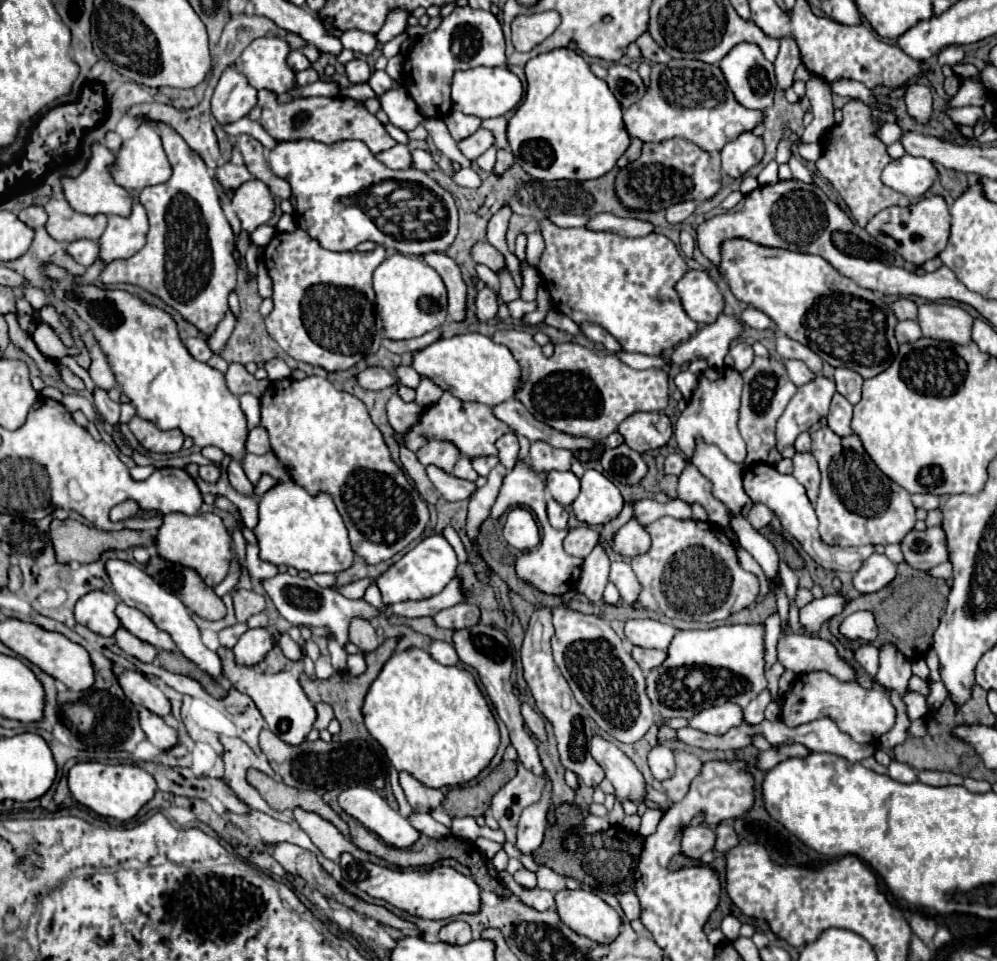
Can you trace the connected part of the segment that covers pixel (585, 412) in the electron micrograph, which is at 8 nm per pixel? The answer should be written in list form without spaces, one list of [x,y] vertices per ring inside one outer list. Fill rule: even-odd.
[[[498,330],[492,340],[508,346],[514,358],[522,364],[524,386],[516,392],[516,398],[536,420],[560,432],[588,436],[602,442],[634,412],[664,410],[668,404],[668,376],[658,368],[634,370],[616,354],[598,356],[596,352],[572,342],[556,344],[554,354],[546,358],[532,334],[518,330]]]

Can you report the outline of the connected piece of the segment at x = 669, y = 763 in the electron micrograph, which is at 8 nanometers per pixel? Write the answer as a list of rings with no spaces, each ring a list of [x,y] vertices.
[[[656,746],[656,748],[650,750],[648,764],[650,764],[650,770],[652,770],[656,780],[668,780],[668,778],[672,778],[674,770],[676,770],[674,754],[668,748],[664,748],[664,746]]]

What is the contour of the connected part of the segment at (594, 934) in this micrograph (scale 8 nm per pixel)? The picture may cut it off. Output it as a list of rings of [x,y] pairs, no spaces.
[[[562,890],[556,894],[556,910],[568,928],[594,942],[610,944],[620,934],[622,920],[618,912],[594,892]]]

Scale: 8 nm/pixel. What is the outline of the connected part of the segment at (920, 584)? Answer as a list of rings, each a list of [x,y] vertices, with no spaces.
[[[900,562],[896,578],[888,586],[884,586],[882,590],[878,590],[874,594],[862,594],[856,600],[850,600],[846,604],[846,608],[830,620],[830,632],[834,636],[840,636],[838,628],[840,628],[840,622],[846,616],[850,616],[856,610],[870,610],[870,612],[874,612],[876,624],[880,628],[880,634],[872,644],[878,648],[884,642],[892,640],[898,646],[898,650],[908,660],[914,662],[914,660],[922,658],[930,650],[932,636],[934,636],[938,620],[940,620],[940,616],[942,616],[942,612],[946,608],[948,594],[950,594],[950,586],[946,584],[946,580],[932,578],[928,572],[912,570],[906,562]]]

